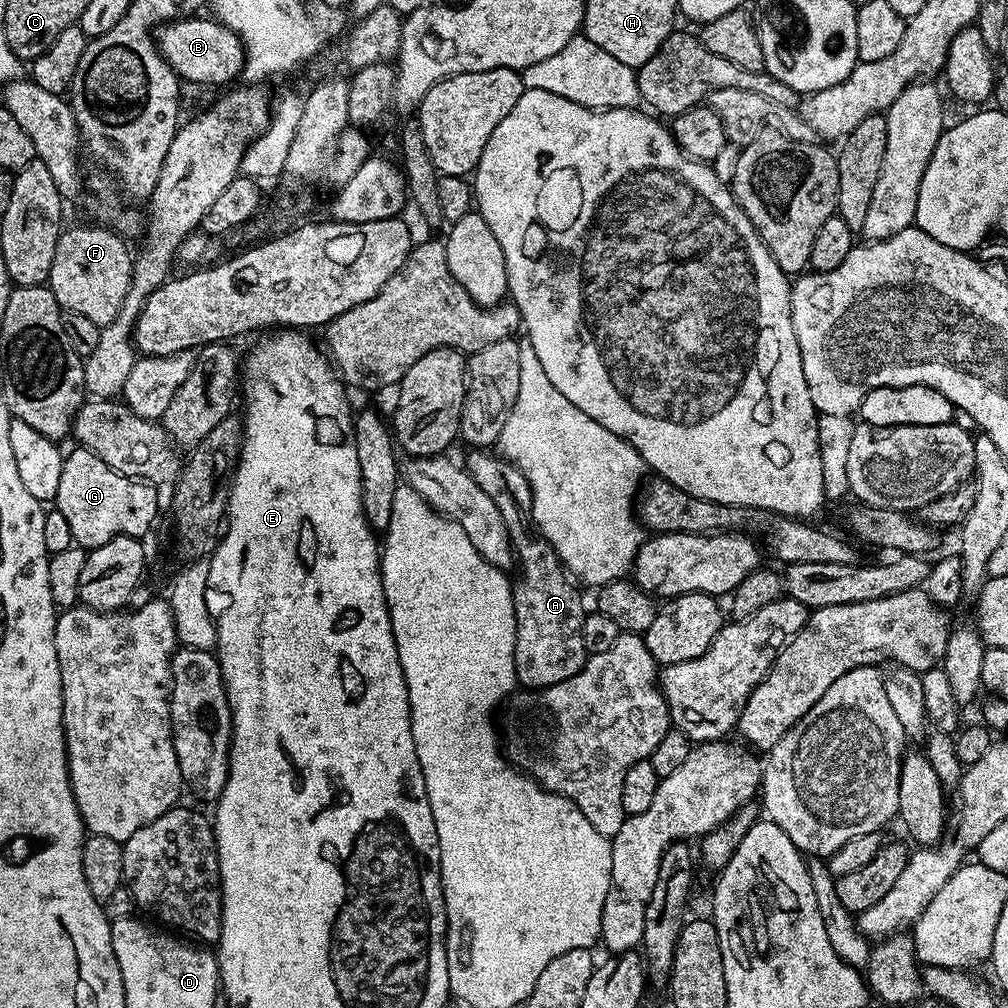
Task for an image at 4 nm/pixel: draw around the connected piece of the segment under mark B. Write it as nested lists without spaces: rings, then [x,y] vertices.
[[[193,14],[163,25],[158,32],[160,53],[181,81],[188,83],[189,80],[192,84],[229,83],[228,85],[239,81],[244,70],[244,43],[239,34],[215,18],[199,20],[200,18]]]

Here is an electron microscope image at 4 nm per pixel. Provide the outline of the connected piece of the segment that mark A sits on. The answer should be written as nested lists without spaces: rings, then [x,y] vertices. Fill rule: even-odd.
[[[472,450],[469,451],[466,467],[468,473],[490,494],[490,499],[494,501],[494,506],[498,506],[498,511],[502,513],[502,518],[506,522],[506,530],[512,539],[512,549],[516,552],[516,564],[520,568],[520,577],[515,577],[512,585],[512,597],[514,598],[514,639],[512,641],[512,666],[514,676],[525,689],[549,688],[566,678],[574,678],[578,670],[582,670],[586,659],[584,643],[582,642],[582,622],[586,615],[584,600],[580,597],[578,589],[572,585],[572,580],[568,577],[568,572],[564,569],[564,564],[560,561],[558,553],[552,549],[552,544],[548,540],[543,540],[536,533],[536,528],[532,525],[532,487],[528,484],[528,477],[524,476],[512,465],[511,460],[505,460],[503,456],[492,450]]]

